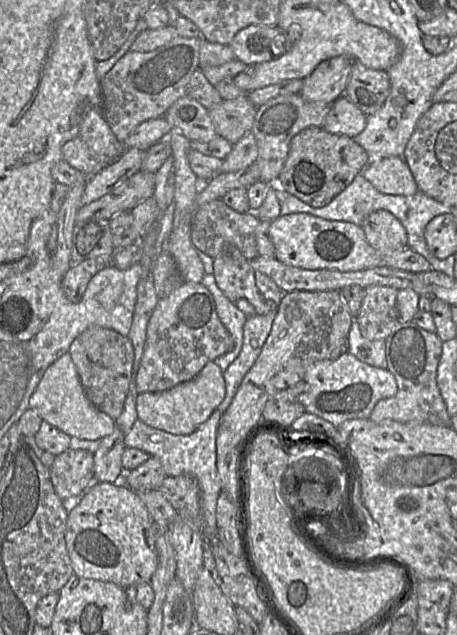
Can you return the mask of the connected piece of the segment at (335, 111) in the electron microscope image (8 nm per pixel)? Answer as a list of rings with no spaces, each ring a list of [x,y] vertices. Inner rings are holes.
[[[342,95],[331,104],[322,128],[329,133],[354,138],[363,131],[366,120],[367,115]]]

